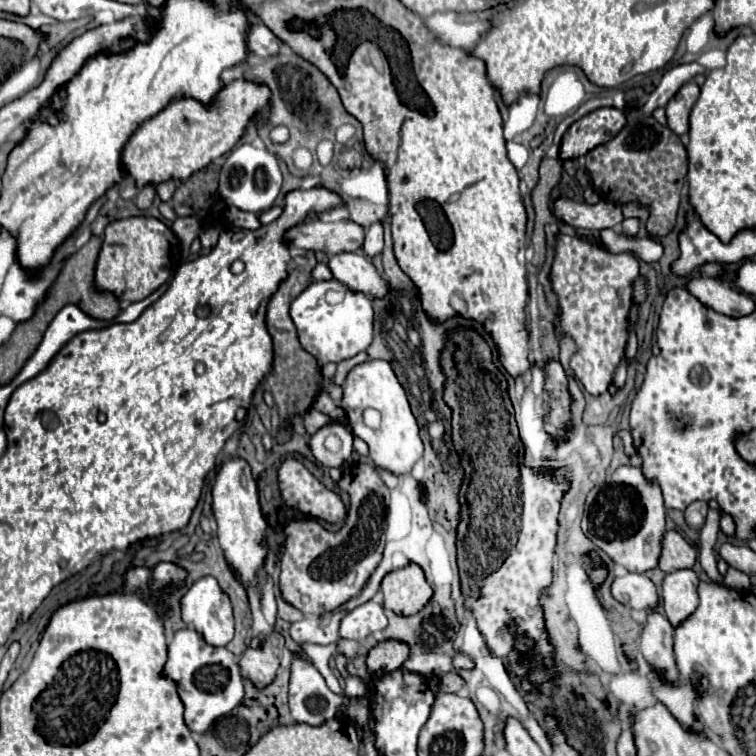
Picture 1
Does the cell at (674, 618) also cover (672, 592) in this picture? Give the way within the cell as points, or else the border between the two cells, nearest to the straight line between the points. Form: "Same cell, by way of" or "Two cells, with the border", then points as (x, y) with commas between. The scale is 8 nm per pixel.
Same cell, by way of (676, 605)

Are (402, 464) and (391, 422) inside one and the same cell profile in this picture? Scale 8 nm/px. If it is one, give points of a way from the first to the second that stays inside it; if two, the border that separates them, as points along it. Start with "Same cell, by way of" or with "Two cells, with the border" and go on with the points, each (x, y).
Same cell, by way of (403, 463)

